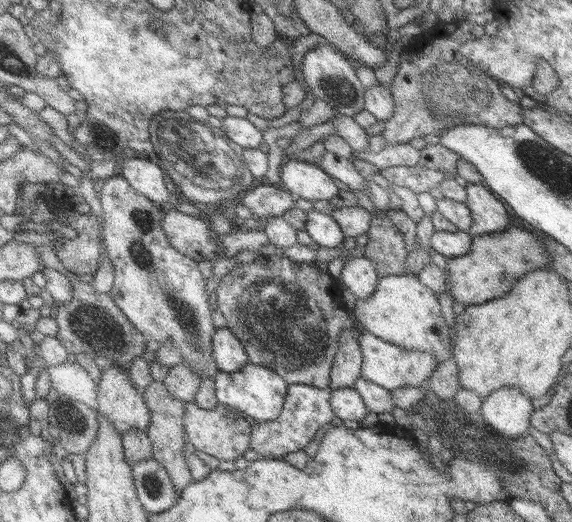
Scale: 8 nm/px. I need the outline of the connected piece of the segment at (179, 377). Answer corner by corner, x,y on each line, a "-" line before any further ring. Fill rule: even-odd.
181,362
170,368
168,375
162,382
166,385
168,392
177,398
176,400
182,400
188,404
193,401
201,379
198,373
191,371
186,363

